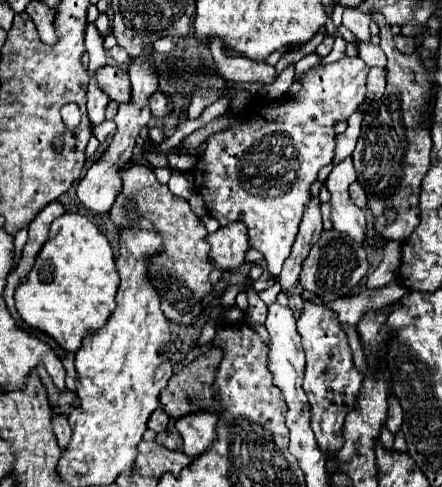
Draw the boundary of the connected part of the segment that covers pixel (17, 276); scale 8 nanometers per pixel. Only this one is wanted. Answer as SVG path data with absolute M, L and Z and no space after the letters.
M54 201L54 203L46 205L28 227L28 243L26 243L26 247L22 251L22 259L18 261L18 267L8 275L8 283L6 283L6 289L4 289L4 299L6 299L6 305L8 305L14 319L20 319L20 315L18 315L18 311L14 307L14 289L18 287L20 281L26 279L28 271L32 269L36 253L40 251L40 247L44 245L44 241L48 237L50 223L62 213L64 213L64 205L60 201Z

